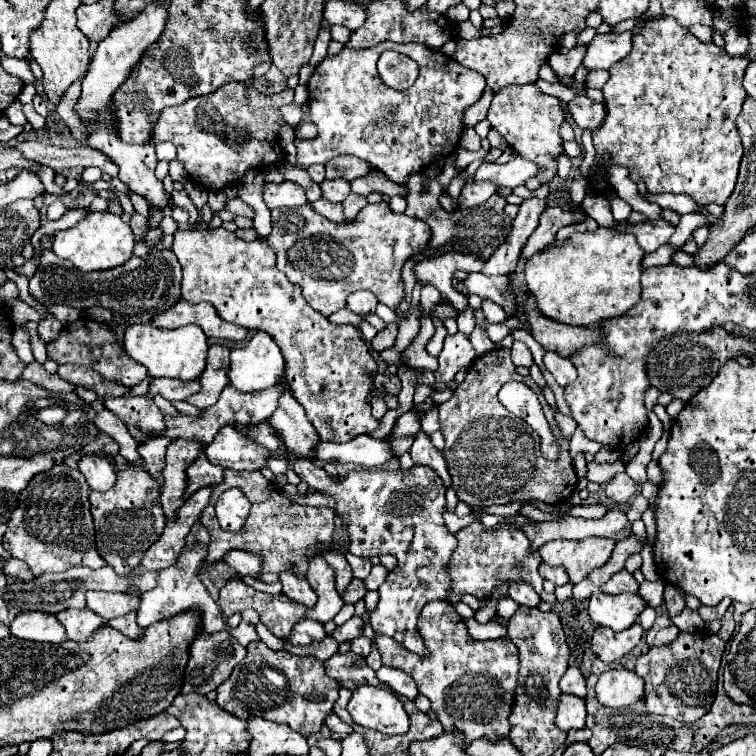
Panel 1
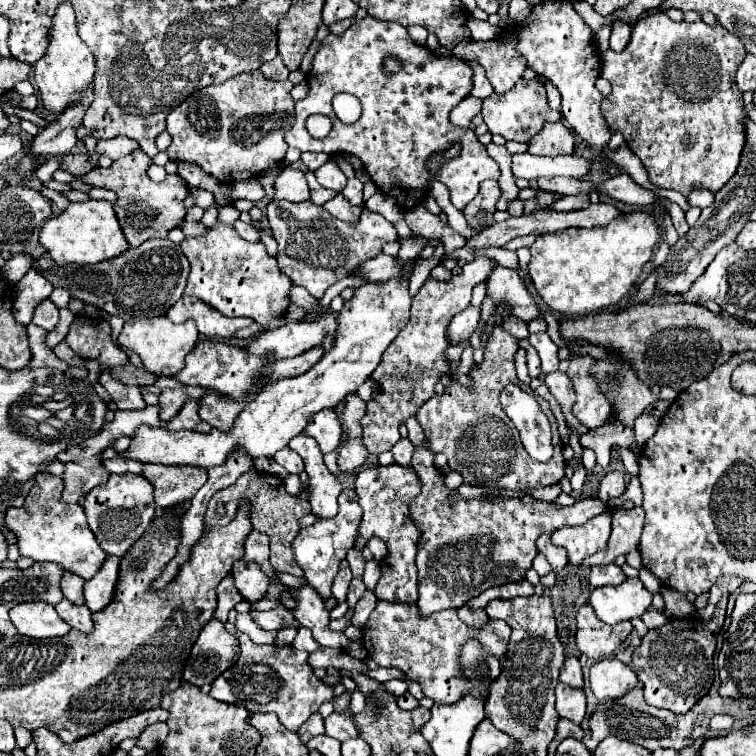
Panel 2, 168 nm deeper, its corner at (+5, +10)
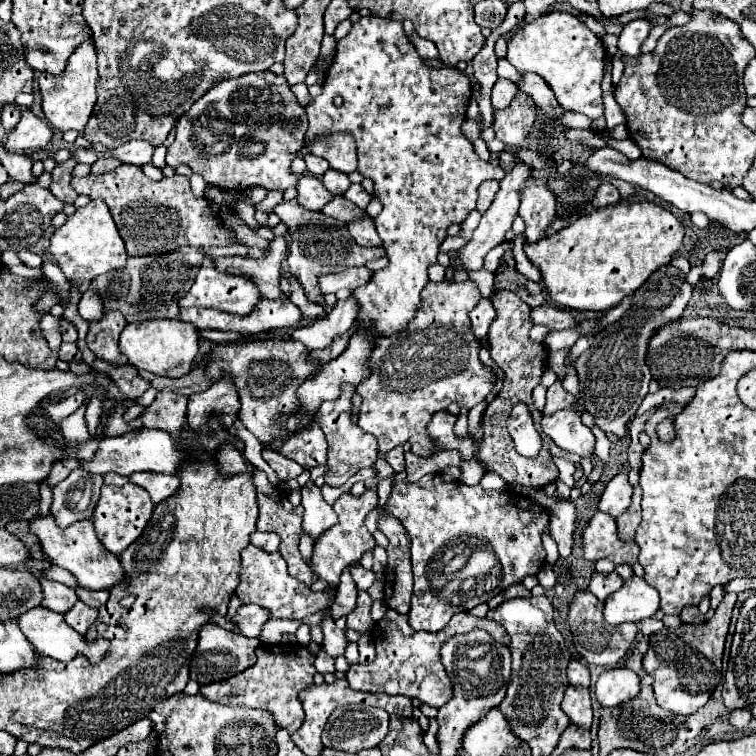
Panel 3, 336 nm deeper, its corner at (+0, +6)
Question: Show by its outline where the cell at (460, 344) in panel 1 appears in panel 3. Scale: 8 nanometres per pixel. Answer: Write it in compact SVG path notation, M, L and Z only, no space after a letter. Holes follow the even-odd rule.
M480 298L478 306L470 312L474 334L480 340L486 340L488 338L488 328L490 328L490 324L492 324L494 318L496 318L496 310L492 306L492 300L490 298Z

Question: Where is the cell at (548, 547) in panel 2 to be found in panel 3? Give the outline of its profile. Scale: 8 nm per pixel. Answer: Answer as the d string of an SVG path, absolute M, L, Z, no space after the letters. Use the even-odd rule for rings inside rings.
M570 500L556 502L548 508L548 514L550 514L550 534L558 544L560 556L568 558L576 530L576 508Z

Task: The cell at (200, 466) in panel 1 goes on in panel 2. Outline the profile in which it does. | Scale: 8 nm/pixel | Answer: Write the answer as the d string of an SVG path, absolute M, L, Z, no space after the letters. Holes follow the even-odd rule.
M149 464L149 468L143 468L143 476L153 484L155 504L161 508L191 500L207 482L207 470L199 466Z

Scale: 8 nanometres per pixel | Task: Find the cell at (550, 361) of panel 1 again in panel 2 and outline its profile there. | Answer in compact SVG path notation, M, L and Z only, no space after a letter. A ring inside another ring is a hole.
M549 372L545 374L545 384L549 386L551 394L559 400L561 404L561 410L565 414L565 420L569 426L573 426L579 434L585 434L587 428L579 424L579 420L571 414L571 406L573 406L573 398L575 398L575 392L573 392L573 386L571 386L571 380L565 372Z

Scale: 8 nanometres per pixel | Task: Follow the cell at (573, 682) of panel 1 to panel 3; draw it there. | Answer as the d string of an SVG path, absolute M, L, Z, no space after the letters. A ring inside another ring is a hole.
M572 660L570 664L568 664L568 682L570 684L580 684L580 686L590 686L590 672L588 672L588 668L586 668L586 664L584 662L580 662L580 660Z

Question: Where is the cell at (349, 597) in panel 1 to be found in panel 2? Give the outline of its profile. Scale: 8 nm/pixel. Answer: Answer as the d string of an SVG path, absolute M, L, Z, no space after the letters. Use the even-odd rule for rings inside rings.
M353 578L353 580L351 580L351 586L349 586L349 594L347 594L347 604L349 604L349 608L353 608L353 606L357 604L357 600L363 596L363 592L365 592L363 580L361 580L361 578Z

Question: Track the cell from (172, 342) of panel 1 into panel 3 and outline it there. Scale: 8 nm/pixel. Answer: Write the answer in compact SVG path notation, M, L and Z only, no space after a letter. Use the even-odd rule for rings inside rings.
M144 320L126 324L120 334L120 352L128 358L128 364L148 370L158 376L180 378L192 370L192 362L198 354L198 330L182 320Z

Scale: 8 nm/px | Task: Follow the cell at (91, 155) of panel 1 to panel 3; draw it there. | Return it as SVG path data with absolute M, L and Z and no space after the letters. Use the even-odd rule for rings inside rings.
M144 140L126 142L118 150L112 152L112 156L118 158L120 162L134 164L134 166L142 166L142 164L152 162L152 154L154 154L154 146L150 142L144 142Z

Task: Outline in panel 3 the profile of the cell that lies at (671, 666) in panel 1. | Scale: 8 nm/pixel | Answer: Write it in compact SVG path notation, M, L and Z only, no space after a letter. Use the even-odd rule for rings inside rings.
M726 594L714 612L714 618L694 626L662 628L650 636L650 648L644 656L644 670L654 678L654 694L658 706L676 714L694 714L712 696L722 678L722 652L730 626L730 616L736 604L736 594Z

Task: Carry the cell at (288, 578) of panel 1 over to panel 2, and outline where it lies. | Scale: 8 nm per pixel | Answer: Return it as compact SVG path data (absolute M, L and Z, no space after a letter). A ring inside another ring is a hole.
M299 586L289 590L295 600L293 616L301 622L301 626L307 626L309 630L313 630L313 636L321 646L345 648L349 644L349 638L343 632L331 632L327 628L329 612L325 610L323 598L311 586Z

